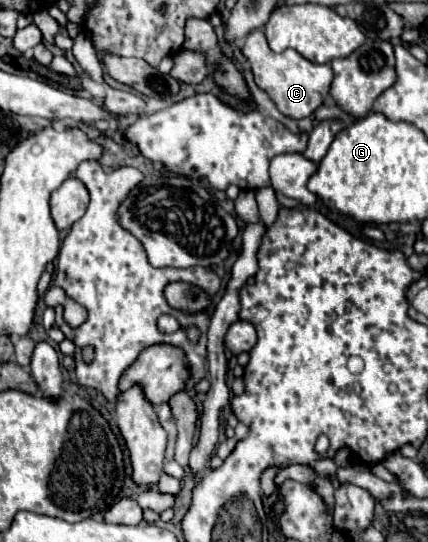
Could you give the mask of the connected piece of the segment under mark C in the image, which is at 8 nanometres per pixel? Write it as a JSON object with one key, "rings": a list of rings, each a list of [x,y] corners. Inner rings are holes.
{"rings":[[[255,29],[249,33],[249,37],[245,37],[241,53],[251,63],[255,83],[263,91],[267,91],[267,95],[273,99],[273,103],[279,107],[279,111],[287,117],[293,117],[293,119],[309,117],[329,95],[329,85],[333,81],[331,67],[311,63],[305,57],[301,57],[295,49],[285,49],[283,53],[273,53],[267,45],[263,29]]]}

